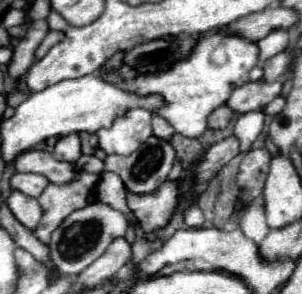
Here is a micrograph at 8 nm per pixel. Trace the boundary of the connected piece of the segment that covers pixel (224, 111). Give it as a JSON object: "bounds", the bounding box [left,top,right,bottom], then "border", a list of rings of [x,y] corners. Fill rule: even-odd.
{"bounds":[209,104,233,128],"border":[[[225,104],[221,108],[217,108],[211,116],[209,116],[209,128],[225,128],[229,124],[233,116],[233,110],[229,110]]]}

